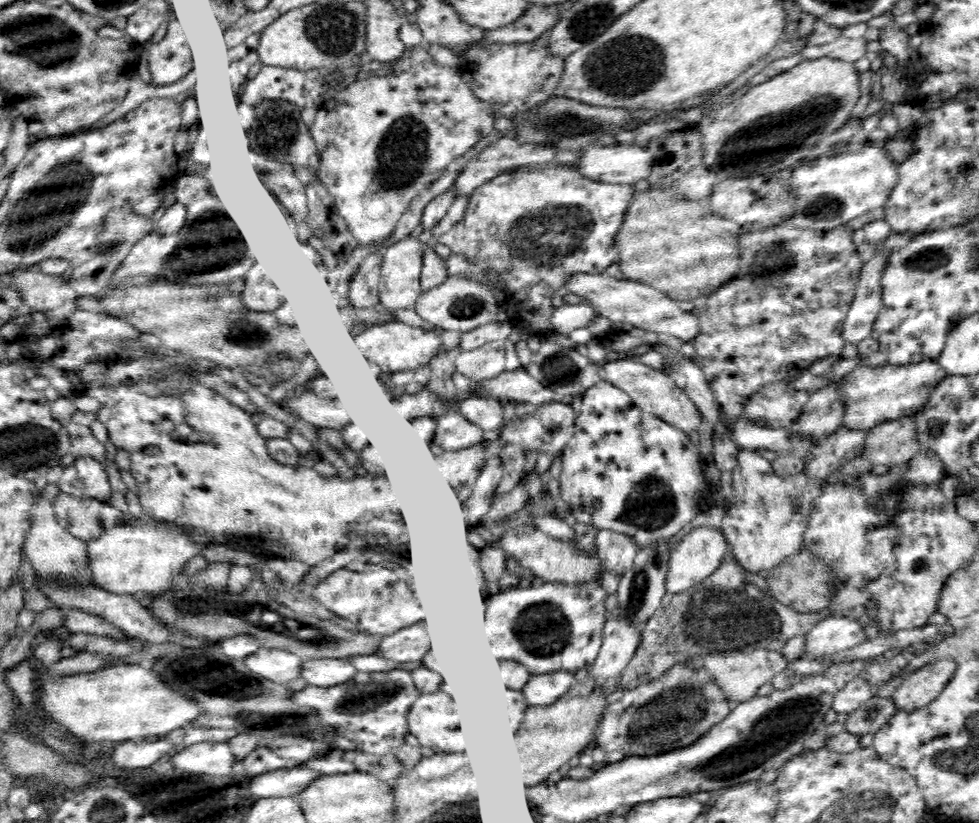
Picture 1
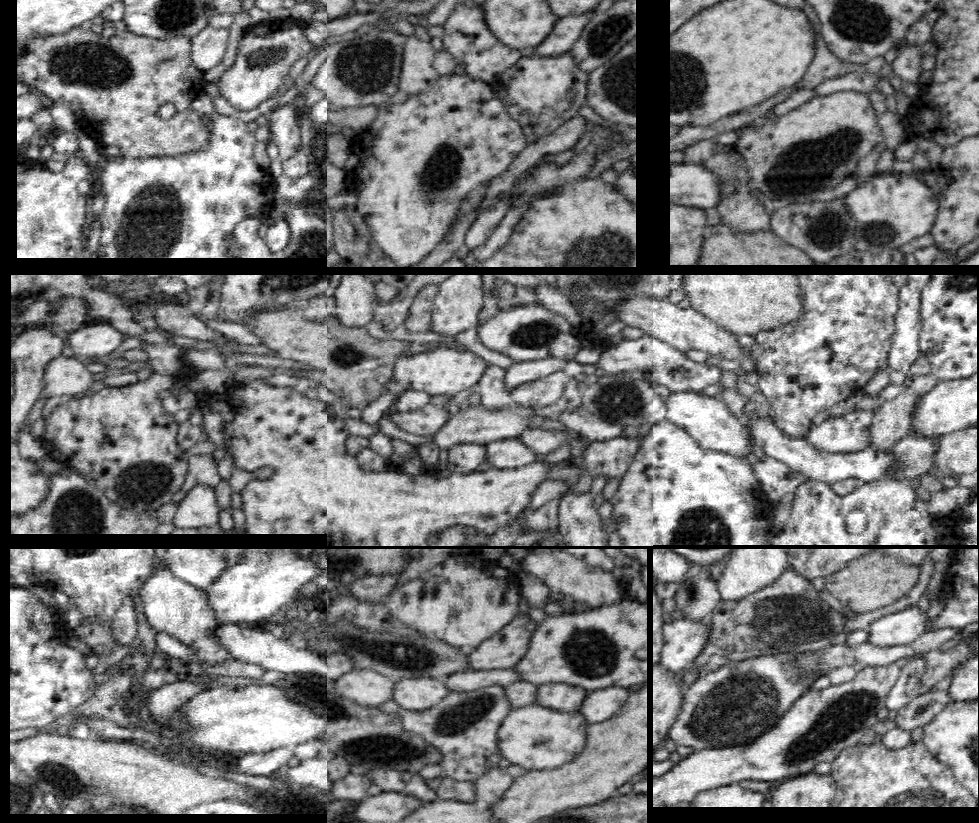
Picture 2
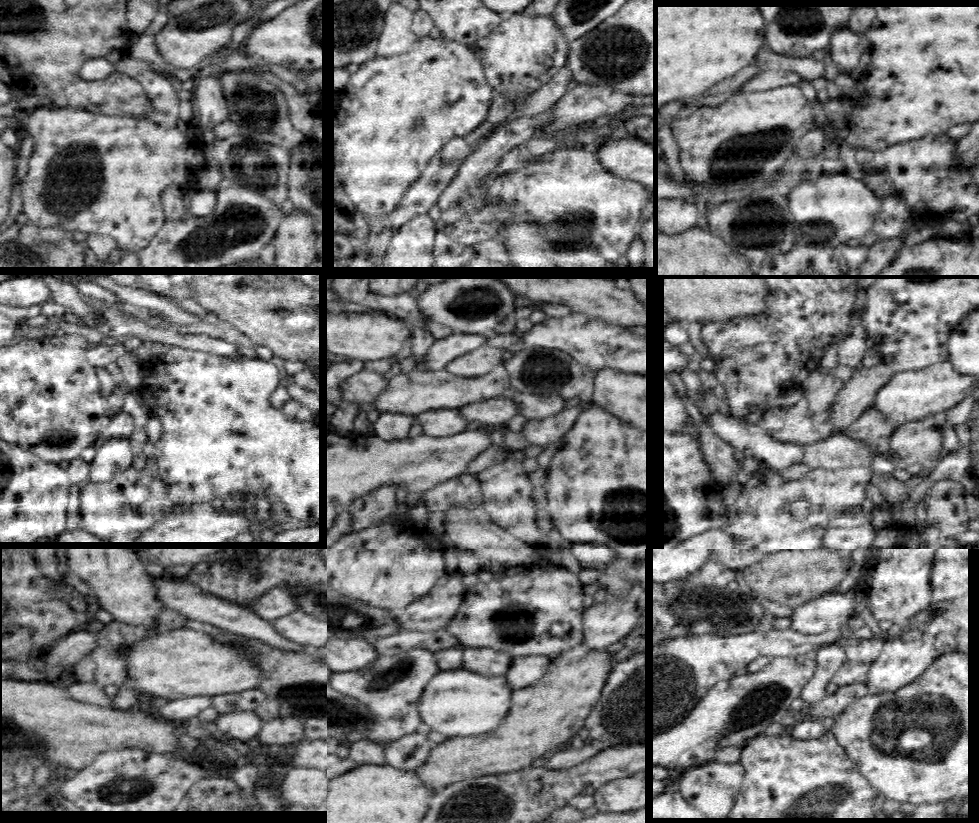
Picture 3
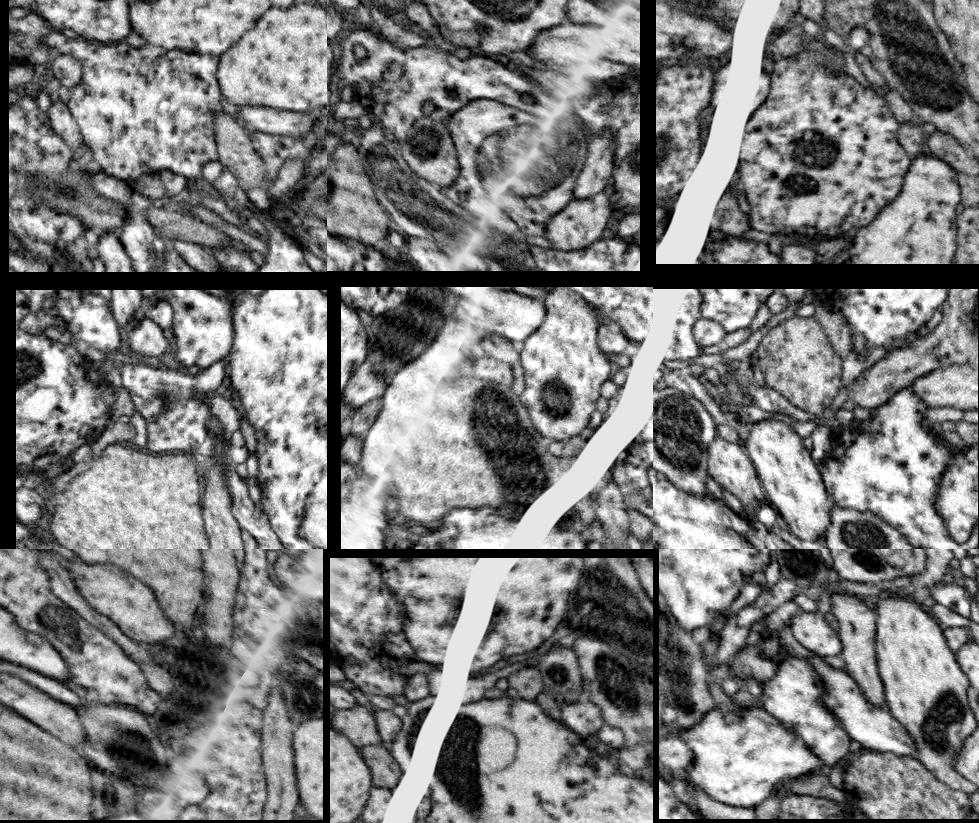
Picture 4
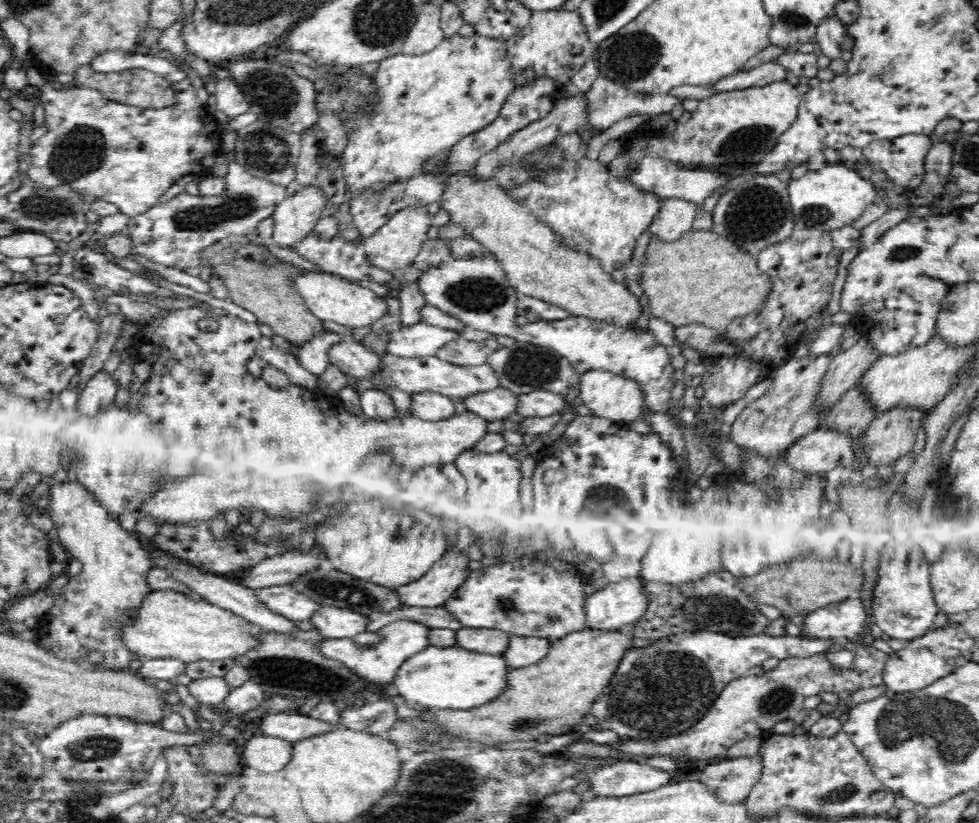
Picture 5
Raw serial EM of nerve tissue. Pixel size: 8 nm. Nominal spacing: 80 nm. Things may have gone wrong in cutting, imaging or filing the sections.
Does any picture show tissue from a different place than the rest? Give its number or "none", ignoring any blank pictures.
4

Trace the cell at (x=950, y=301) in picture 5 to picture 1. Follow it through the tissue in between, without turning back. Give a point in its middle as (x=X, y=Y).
(x=976, y=342)

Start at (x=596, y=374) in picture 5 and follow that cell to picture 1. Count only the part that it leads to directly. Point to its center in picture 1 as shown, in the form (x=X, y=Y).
(x=652, y=390)

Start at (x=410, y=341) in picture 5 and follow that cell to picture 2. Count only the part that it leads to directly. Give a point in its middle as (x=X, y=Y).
(x=522, y=372)

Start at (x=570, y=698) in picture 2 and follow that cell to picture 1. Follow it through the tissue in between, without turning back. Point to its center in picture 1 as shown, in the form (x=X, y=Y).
(x=516, y=676)

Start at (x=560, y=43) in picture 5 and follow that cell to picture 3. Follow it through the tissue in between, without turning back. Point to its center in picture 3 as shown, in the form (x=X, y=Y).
(x=521, y=55)

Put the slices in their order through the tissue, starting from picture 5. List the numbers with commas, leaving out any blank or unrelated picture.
5, 3, 2, 1

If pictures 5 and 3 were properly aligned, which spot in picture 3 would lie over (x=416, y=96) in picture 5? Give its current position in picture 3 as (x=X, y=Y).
(x=396, y=97)

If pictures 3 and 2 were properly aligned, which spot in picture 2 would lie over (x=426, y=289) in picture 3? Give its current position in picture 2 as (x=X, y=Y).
(x=492, y=317)

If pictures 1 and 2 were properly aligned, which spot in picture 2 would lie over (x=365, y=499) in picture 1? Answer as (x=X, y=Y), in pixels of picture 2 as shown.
(x=448, y=500)

